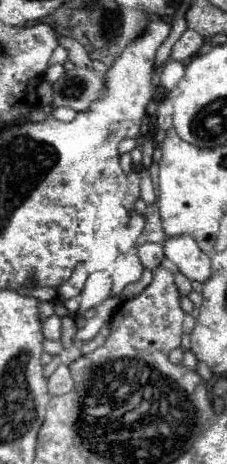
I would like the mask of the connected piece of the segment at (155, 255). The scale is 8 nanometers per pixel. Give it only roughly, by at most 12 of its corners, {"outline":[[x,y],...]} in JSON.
{"outline":[[143,243],[139,259],[147,269],[163,261],[161,243]]}

